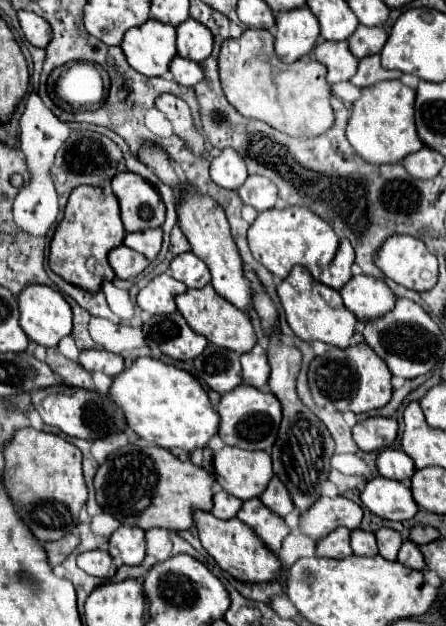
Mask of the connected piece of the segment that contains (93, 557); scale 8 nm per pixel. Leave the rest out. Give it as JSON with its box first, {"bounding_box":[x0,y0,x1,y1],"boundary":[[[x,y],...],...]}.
{"bounding_box":[77,550,117,578],"boundary":[[[89,550],[89,552],[81,552],[77,556],[77,566],[81,570],[85,570],[87,574],[91,576],[97,576],[97,578],[113,578],[113,574],[117,572],[117,566],[111,558],[109,552],[105,550]]]}

